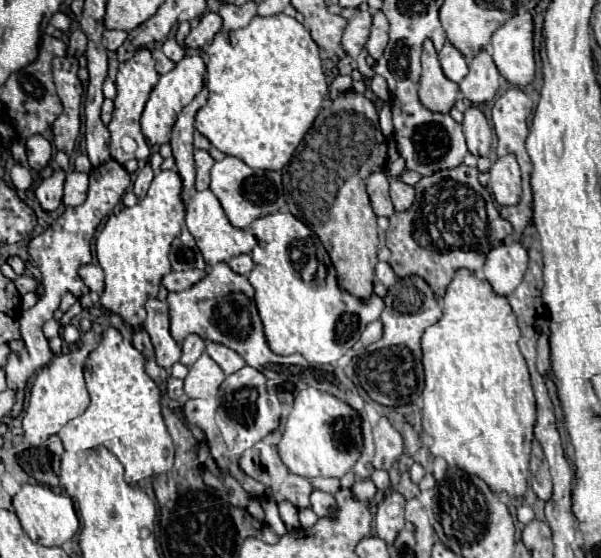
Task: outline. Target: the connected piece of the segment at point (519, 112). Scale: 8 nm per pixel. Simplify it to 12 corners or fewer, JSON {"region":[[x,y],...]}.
{"region":[[512,87],[492,109],[498,155],[516,155],[524,195],[516,205],[532,219],[530,171],[524,141],[530,97]]}

